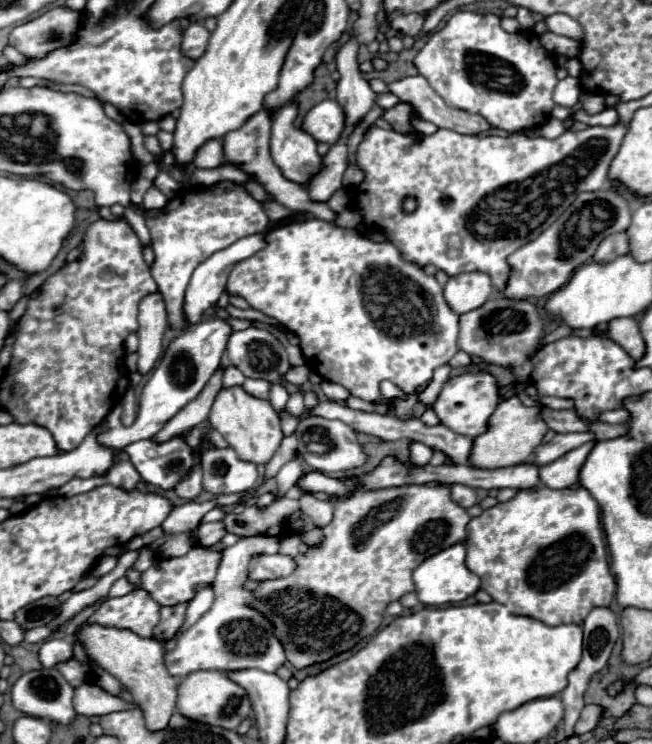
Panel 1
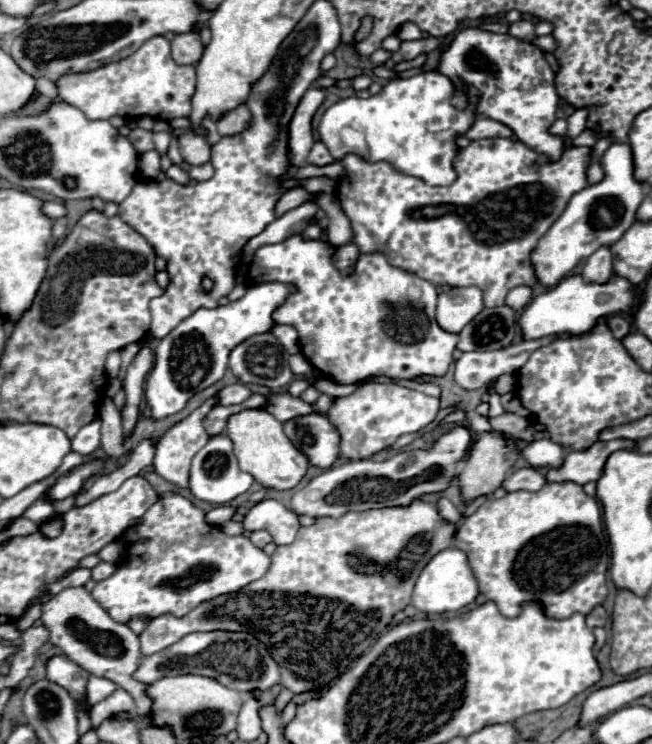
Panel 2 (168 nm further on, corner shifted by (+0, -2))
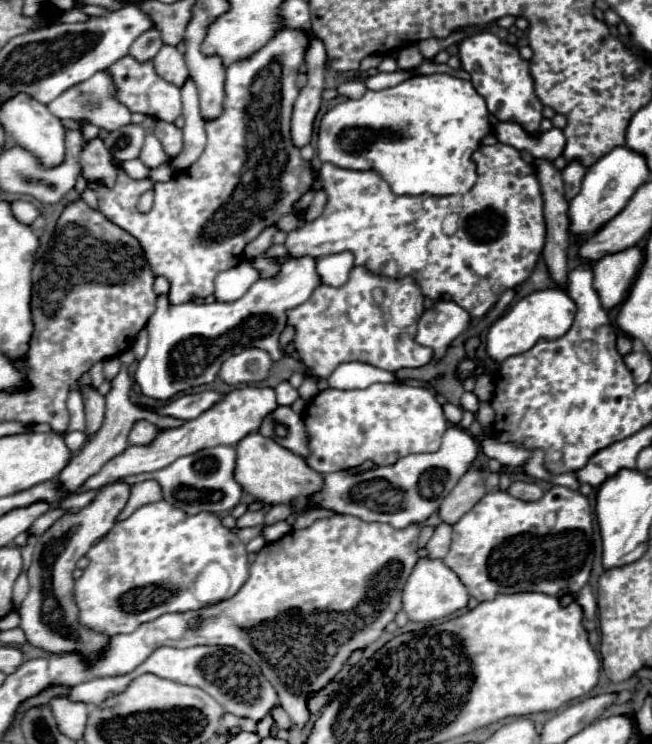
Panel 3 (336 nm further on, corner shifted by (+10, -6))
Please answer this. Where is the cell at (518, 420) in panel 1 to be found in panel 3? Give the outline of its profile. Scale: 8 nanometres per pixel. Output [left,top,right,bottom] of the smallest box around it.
[440,468,486,524]

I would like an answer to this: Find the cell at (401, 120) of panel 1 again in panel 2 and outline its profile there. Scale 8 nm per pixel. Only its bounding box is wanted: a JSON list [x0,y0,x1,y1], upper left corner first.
[318,72,480,186]

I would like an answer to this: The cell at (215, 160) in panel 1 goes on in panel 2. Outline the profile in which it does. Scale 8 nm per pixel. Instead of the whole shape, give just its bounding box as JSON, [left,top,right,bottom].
[178,130,210,166]

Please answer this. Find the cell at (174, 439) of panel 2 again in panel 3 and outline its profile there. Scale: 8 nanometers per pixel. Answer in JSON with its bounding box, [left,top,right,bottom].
[128,420,160,446]

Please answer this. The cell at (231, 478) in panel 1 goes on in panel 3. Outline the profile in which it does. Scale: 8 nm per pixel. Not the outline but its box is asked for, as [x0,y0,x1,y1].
[148,446,242,514]

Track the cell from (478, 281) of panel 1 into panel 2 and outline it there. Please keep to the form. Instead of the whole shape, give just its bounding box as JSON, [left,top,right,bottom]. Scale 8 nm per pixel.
[436,286,482,334]

